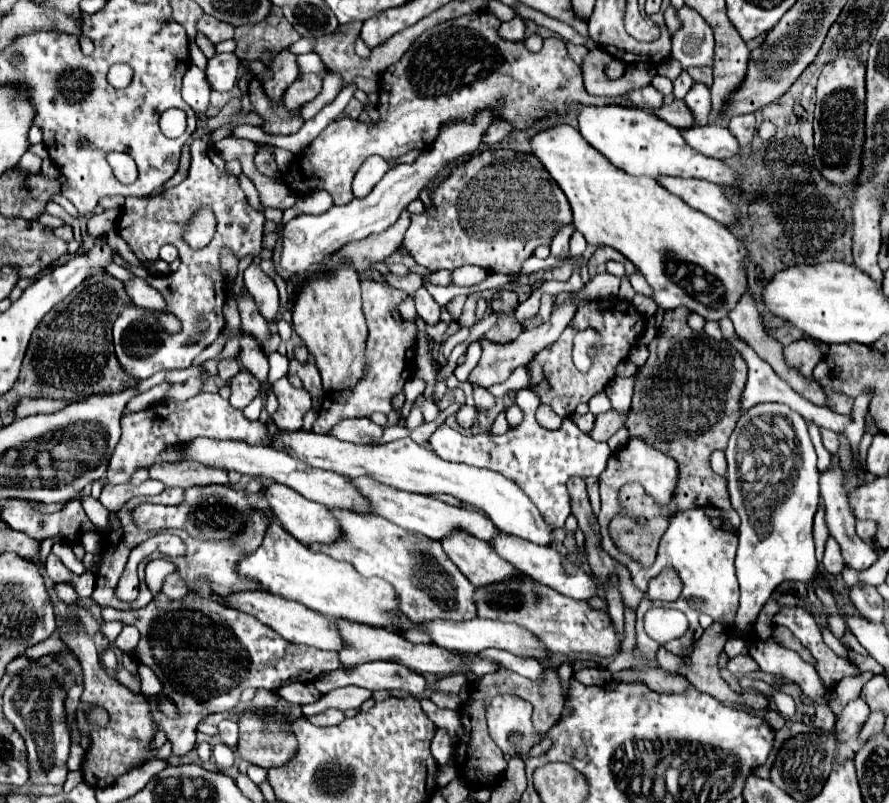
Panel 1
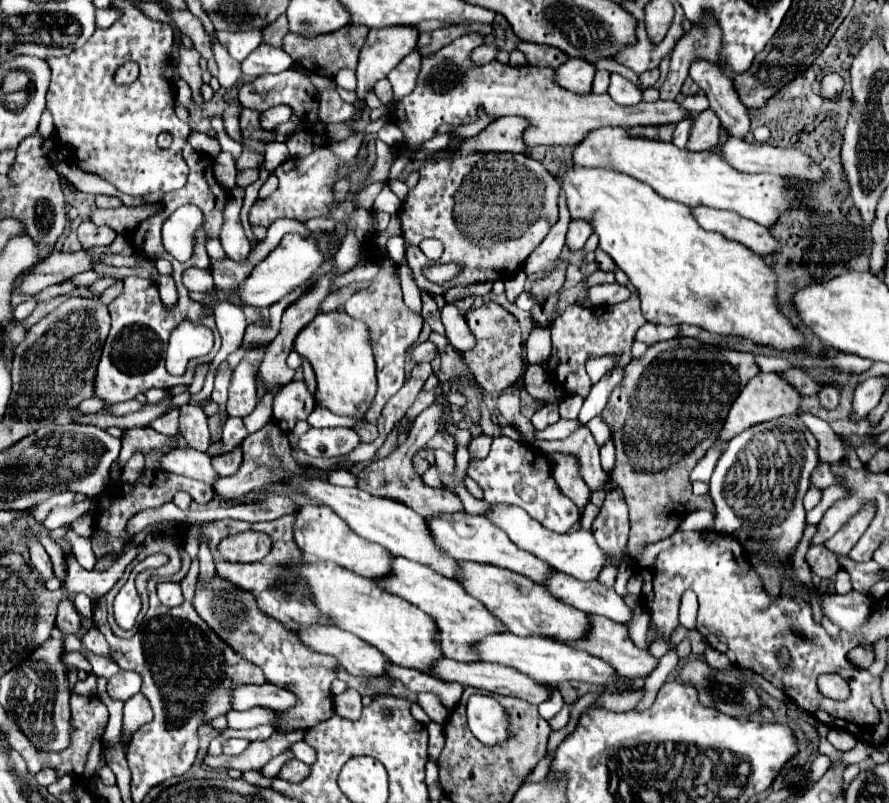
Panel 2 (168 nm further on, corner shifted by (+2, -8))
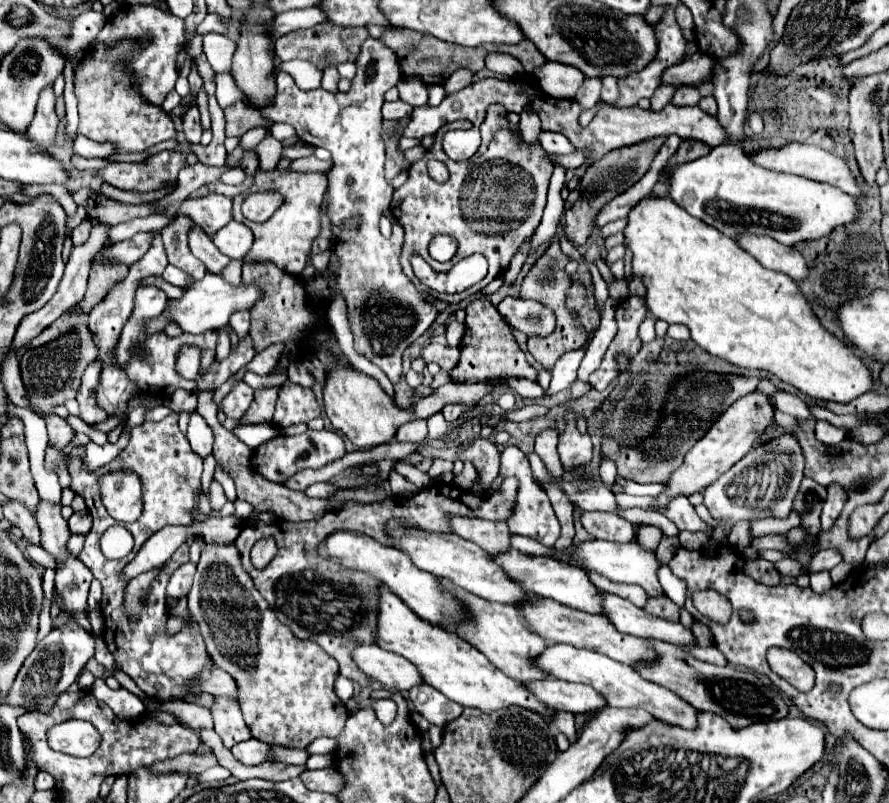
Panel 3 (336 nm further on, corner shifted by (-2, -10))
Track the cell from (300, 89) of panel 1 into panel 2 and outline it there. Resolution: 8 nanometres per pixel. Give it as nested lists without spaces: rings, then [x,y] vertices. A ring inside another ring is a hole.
[[[275,106],[267,112],[261,114],[261,128],[267,132],[273,132],[279,124],[287,122],[291,118],[291,108],[289,106]]]

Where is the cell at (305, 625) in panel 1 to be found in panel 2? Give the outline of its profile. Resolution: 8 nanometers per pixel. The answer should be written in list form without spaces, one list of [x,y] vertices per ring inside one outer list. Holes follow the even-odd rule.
[[[307,626],[299,632],[305,646],[335,656],[339,664],[353,676],[367,678],[375,674],[387,674],[389,658],[379,654],[375,646],[367,646],[361,638],[335,626]]]

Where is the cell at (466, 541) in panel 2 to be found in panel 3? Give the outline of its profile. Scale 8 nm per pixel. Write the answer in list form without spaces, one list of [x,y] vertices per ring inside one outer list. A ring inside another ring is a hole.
[[[509,548],[507,552],[499,552],[499,554],[489,554],[489,556],[495,564],[499,564],[499,568],[503,568],[503,572],[507,572],[507,576],[511,576],[511,580],[515,580],[521,588],[527,588],[527,592],[539,594],[543,598],[553,598],[565,606],[579,608],[591,614],[601,614],[599,590],[591,584],[585,572],[579,572],[579,568],[571,568],[569,564],[557,562],[553,558],[529,556],[515,548]]]

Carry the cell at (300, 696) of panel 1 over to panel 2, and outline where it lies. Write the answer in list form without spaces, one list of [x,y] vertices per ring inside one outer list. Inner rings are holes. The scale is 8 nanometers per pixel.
[[[247,684],[231,692],[233,710],[249,710],[255,706],[263,706],[271,710],[287,710],[293,704],[295,704],[295,696],[291,696],[291,692],[285,692],[271,684],[261,684],[261,686]]]

